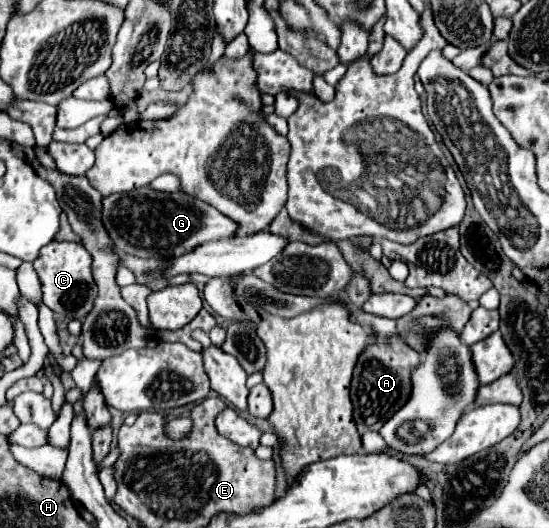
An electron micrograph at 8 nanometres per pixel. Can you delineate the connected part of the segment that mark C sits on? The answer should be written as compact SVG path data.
M52 241L46 247L42 247L38 259L34 261L34 269L38 271L38 277L42 281L44 305L48 305L60 317L82 321L86 317L86 313L92 309L94 297L98 293L96 283L92 279L90 265L92 265L92 257L84 249L82 243Z

